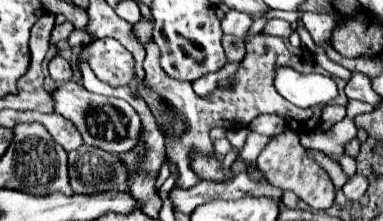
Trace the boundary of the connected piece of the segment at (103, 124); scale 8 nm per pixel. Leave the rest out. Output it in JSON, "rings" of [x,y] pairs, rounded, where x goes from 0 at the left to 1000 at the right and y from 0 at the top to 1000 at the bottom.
{"rings":[[[170,371],[159,398],[138,416],[138,452],[144,452],[144,507],[185,543],[206,579],[217,643],[232,661],[300,697],[326,697],[347,679],[368,624],[363,516],[326,452],[243,425],[222,407],[217,380],[206,371]]]}

